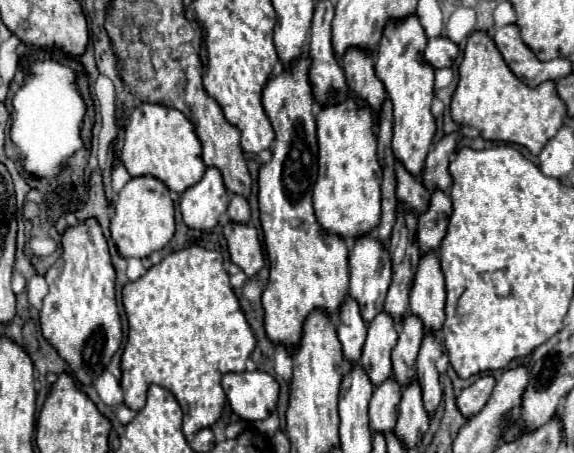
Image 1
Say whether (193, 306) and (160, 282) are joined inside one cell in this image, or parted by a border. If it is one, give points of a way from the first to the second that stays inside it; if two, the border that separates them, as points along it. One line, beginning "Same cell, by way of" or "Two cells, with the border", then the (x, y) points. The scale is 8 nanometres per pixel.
Same cell, by way of (175, 291)

